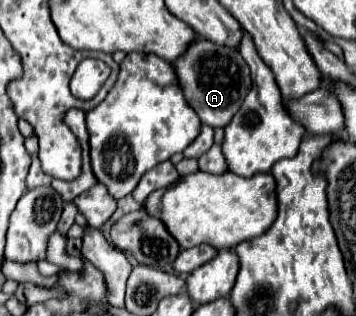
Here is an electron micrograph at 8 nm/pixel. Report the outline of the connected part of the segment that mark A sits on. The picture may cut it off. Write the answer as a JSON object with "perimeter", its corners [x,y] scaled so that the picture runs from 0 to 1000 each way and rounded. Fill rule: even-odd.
{"perimeter":[[[548,120],[548,133],[525,146],[520,171],[480,196],[480,209],[492,215],[525,329],[553,354],[565,386],[593,405],[638,399],[638,386],[671,348],[683,310],[705,278],[699,209],[683,196],[677,171],[666,158],[649,158],[638,146],[604,146],[598,133],[565,120]]]}

